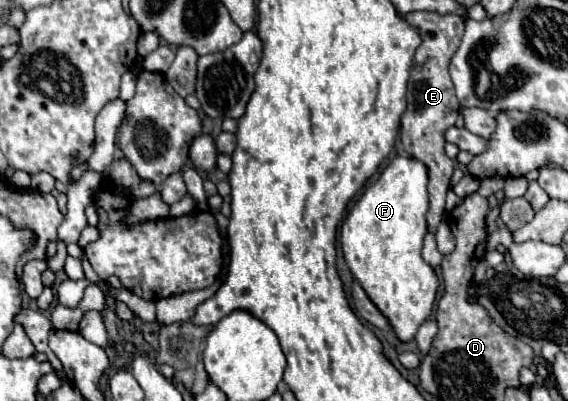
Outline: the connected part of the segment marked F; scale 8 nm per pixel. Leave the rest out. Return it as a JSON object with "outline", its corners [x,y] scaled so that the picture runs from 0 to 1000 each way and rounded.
{"outline":[[[697,392],[673,426],[665,451],[651,461],[637,496],[620,516],[602,561],[602,626],[616,666],[616,681],[641,716],[655,756],[683,791],[694,830],[704,850],[725,850],[736,815],[757,791],[768,746],[771,691],[764,671],[743,646],[743,601],[750,586],[750,526],[754,526],[754,421],[746,406],[725,392]]]}

